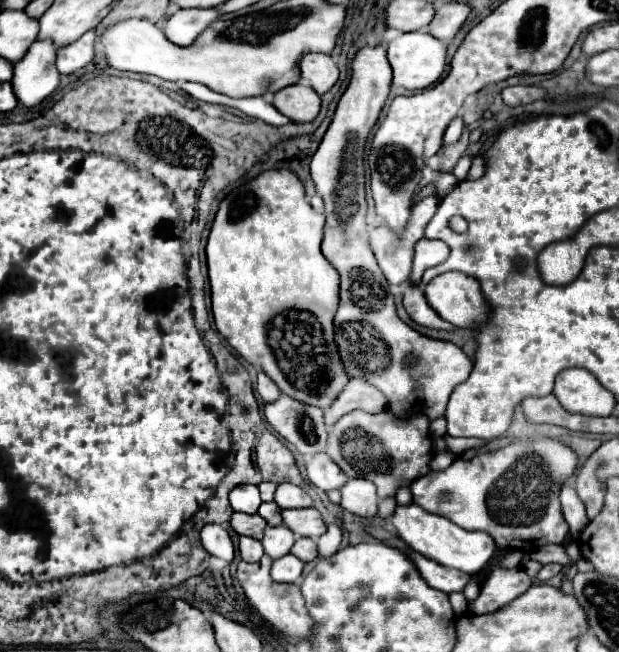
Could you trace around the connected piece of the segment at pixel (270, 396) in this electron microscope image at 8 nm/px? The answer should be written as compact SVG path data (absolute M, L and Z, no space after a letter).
M258 372L258 384L256 384L256 390L258 390L258 394L262 396L264 402L276 402L276 400L280 398L278 386L276 386L266 374L262 374L262 372Z

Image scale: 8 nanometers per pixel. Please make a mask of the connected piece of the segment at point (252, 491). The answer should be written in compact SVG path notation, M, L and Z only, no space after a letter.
M252 484L236 486L236 488L230 492L230 506L234 508L234 512L256 514L260 504L262 504L260 492L258 492L258 488L252 486Z

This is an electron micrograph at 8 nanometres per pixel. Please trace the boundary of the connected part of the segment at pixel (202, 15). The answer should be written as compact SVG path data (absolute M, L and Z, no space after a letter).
M182 8L168 18L164 34L170 42L178 46L188 46L210 22L218 18L220 16L214 8Z

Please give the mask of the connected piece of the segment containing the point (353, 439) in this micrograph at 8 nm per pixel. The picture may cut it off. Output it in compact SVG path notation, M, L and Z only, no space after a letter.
M352 410L332 426L326 454L344 470L348 478L366 478L376 484L378 498L390 498L396 496L398 488L410 486L416 478L430 472L428 464L436 446L428 424L430 420L424 414L398 418L390 410L382 410L380 414Z

